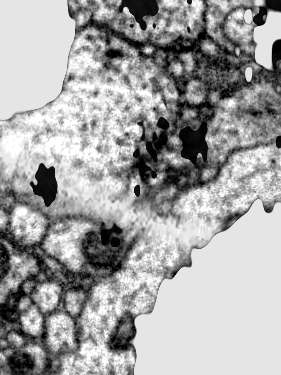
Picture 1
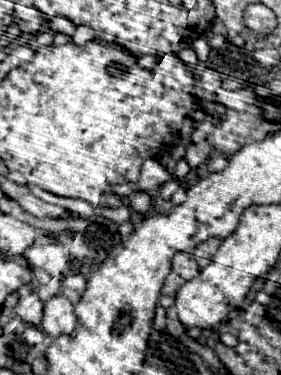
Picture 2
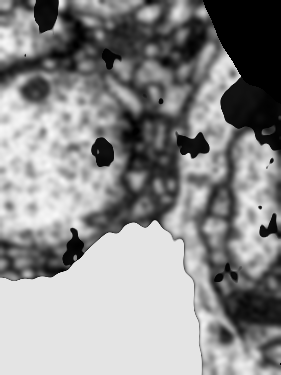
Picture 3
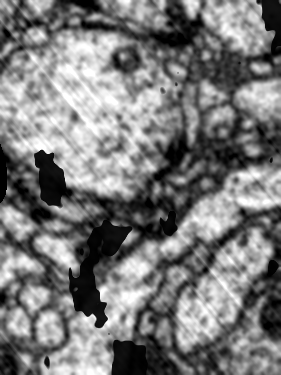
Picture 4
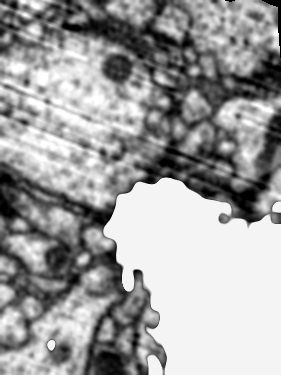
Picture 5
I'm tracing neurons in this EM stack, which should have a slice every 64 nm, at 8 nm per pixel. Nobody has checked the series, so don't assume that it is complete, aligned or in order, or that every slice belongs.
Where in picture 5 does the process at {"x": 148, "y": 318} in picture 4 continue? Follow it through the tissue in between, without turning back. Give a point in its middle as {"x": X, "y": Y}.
{"x": 106, "y": 334}

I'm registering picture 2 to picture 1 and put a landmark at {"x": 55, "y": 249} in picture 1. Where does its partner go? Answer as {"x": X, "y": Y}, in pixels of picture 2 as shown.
{"x": 41, "y": 260}

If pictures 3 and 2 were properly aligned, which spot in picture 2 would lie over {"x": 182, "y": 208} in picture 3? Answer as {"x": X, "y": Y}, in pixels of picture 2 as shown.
{"x": 172, "y": 228}

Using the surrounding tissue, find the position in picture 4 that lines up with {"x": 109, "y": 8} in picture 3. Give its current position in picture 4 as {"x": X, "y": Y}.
{"x": 233, "y": 39}

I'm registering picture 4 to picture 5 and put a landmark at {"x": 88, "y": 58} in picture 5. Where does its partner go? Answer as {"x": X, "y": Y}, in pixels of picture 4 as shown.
{"x": 98, "y": 54}

